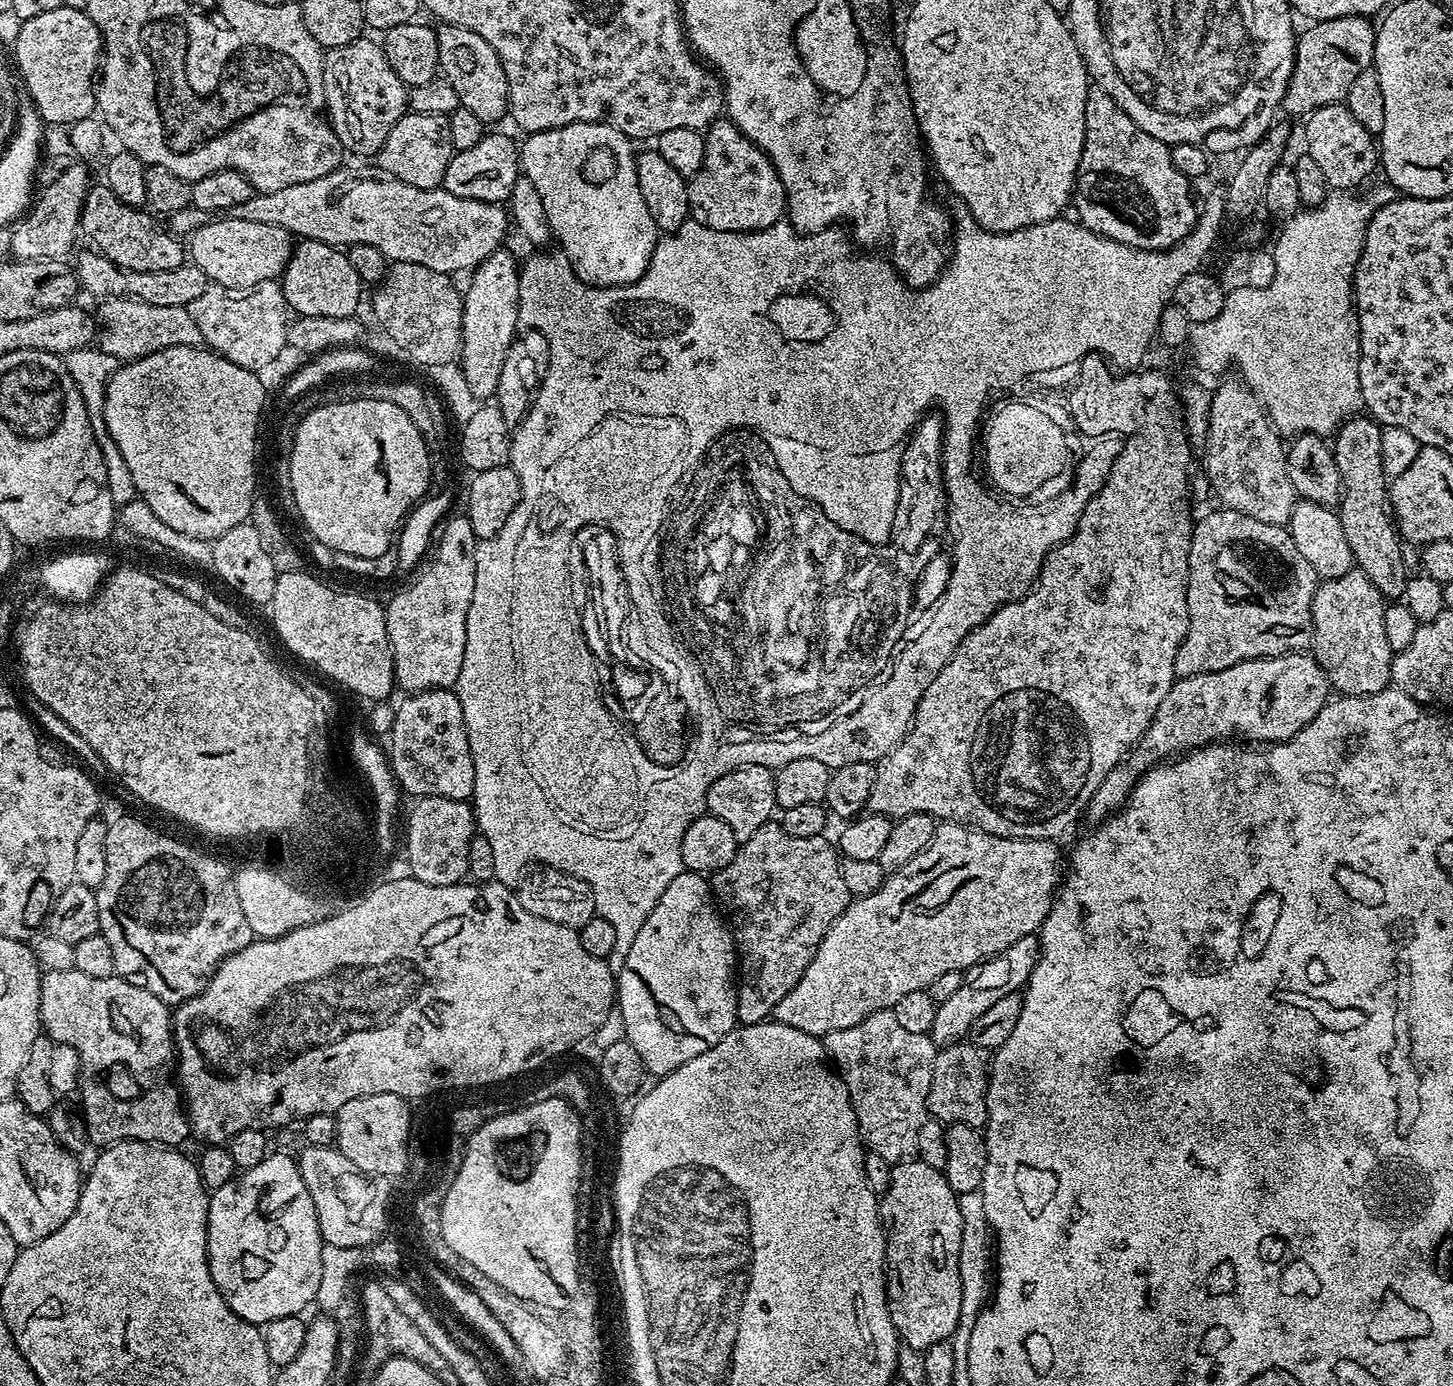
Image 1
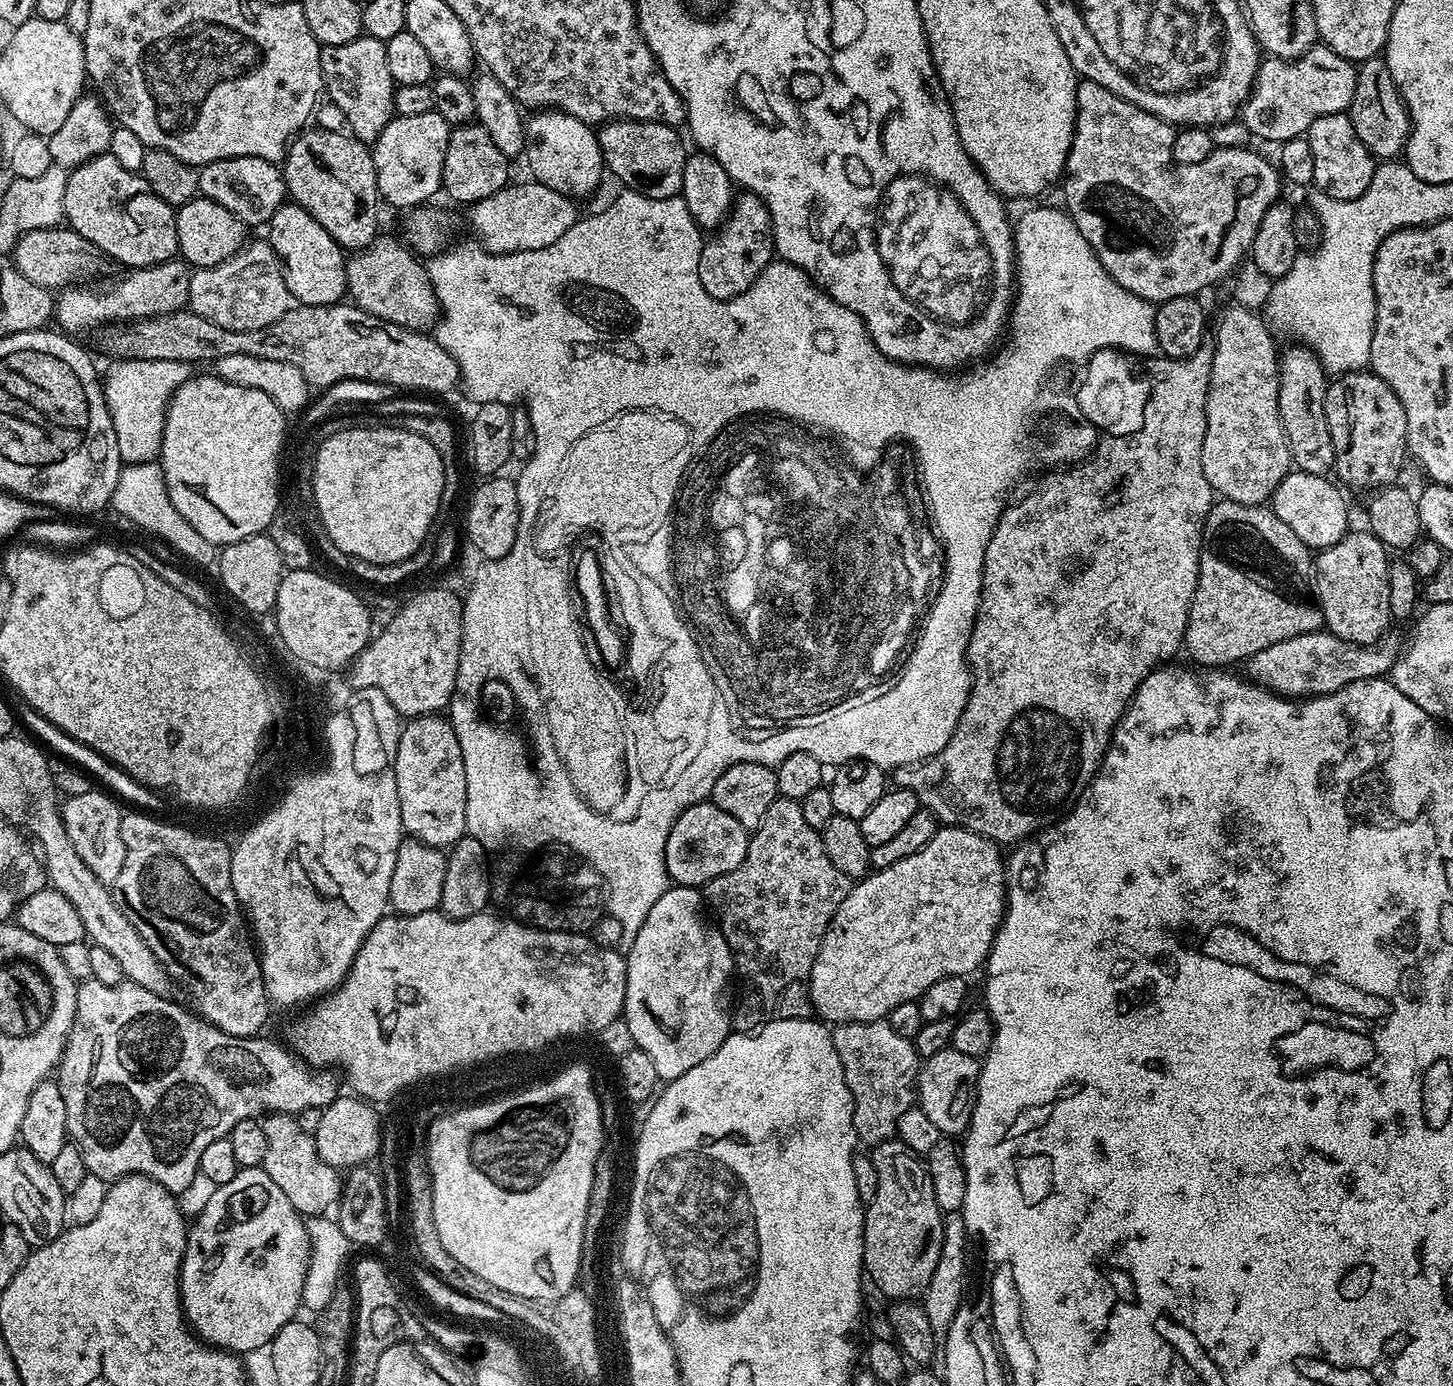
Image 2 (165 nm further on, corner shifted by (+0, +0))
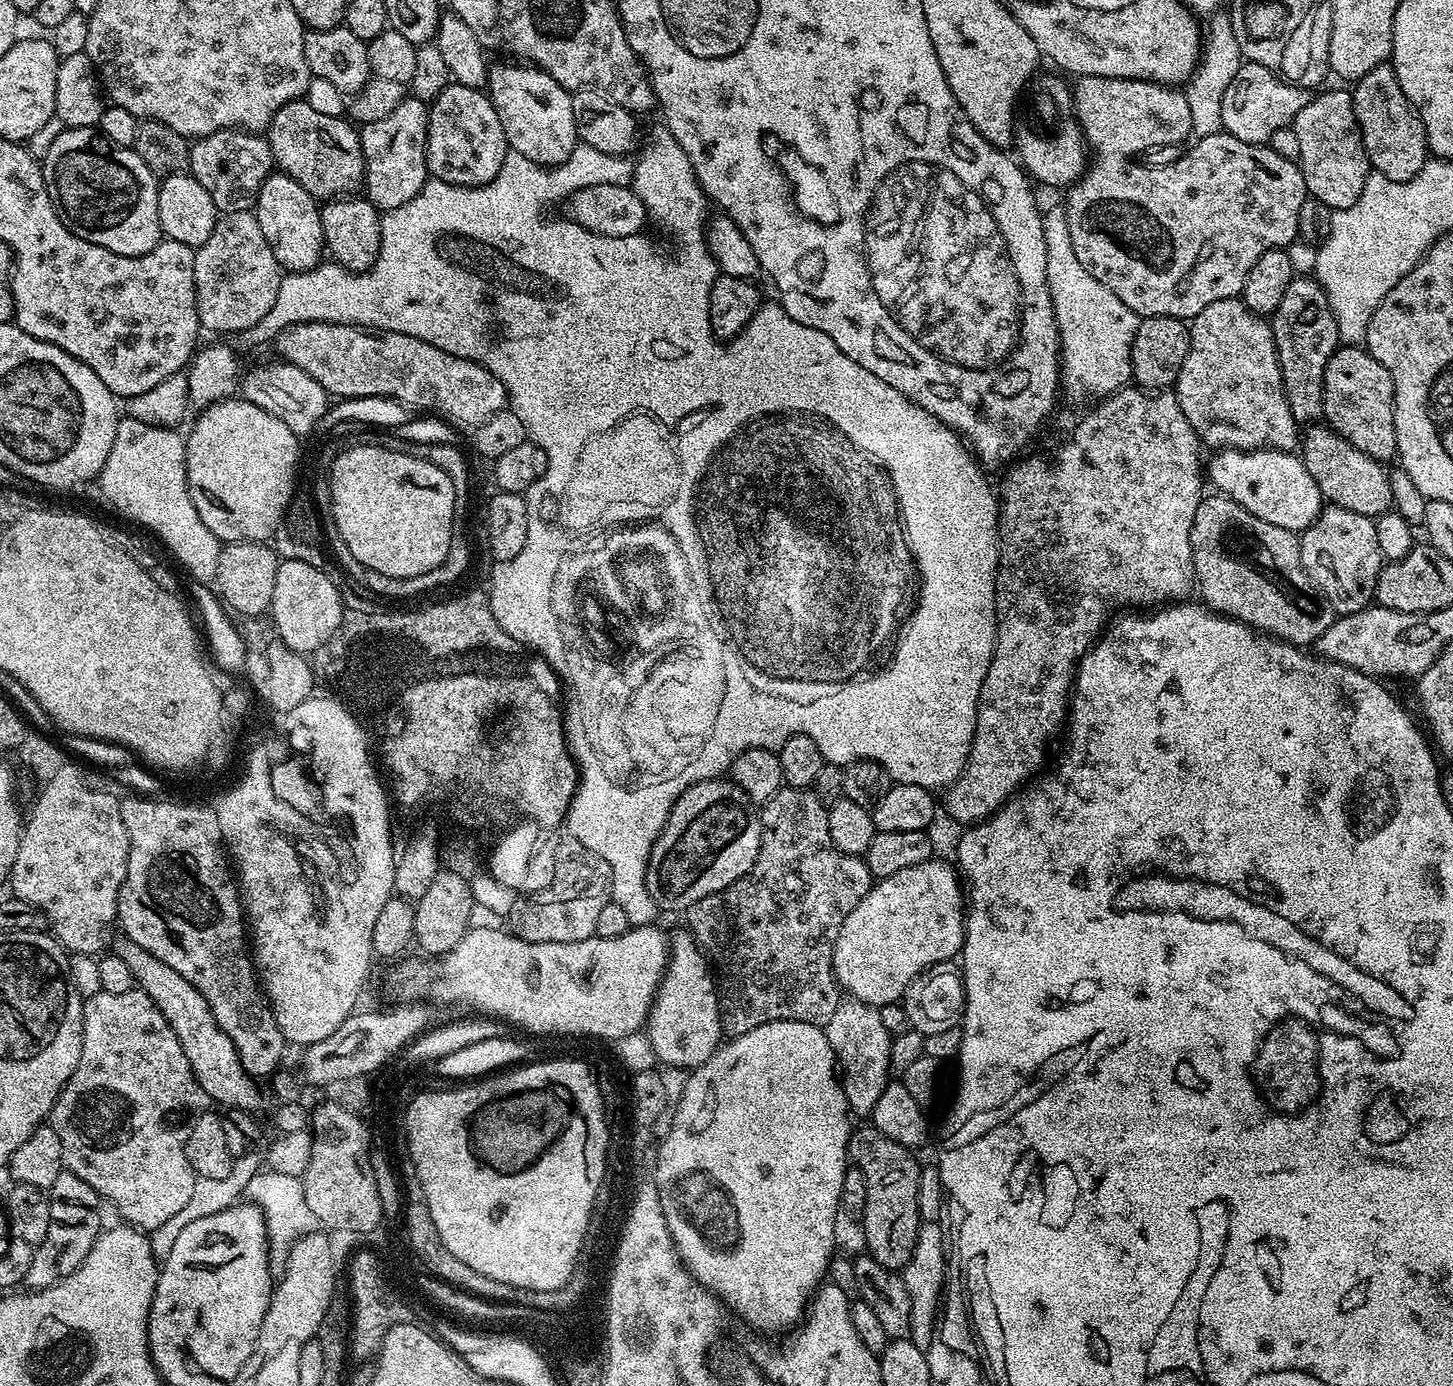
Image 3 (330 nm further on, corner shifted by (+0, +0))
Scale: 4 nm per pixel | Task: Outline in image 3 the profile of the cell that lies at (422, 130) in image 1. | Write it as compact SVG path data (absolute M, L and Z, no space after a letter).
M406 98L389 116L382 118L382 122L370 122L359 129L366 199L381 213L410 202L410 198L417 196L430 179L426 166L428 109L425 101Z

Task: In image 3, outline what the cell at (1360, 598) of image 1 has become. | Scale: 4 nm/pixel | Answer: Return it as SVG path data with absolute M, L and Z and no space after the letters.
M1324 506L1319 518L1305 532L1299 533L1299 537L1302 566L1336 616L1349 616L1373 603L1376 579L1386 563L1378 546L1378 530L1373 517Z

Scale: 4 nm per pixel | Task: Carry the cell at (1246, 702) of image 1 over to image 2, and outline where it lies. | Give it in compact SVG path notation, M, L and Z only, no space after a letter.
M1321 630L1298 634L1298 638L1286 638L1286 642L1274 642L1274 646L1258 650L1258 654L1247 661L1246 668L1249 672L1247 675L1255 683L1264 685L1278 696L1311 698L1342 690L1342 686L1350 686L1350 682L1387 677L1401 651L1402 644L1392 634L1369 646L1346 642L1333 632Z

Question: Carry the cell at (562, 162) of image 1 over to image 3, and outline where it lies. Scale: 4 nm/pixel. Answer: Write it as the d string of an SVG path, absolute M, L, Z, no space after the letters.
M520 62L508 63L512 64L493 63L489 67L486 94L498 114L498 122L502 122L502 130L506 134L509 149L522 154L522 158L530 158L530 162L543 164L546 168L565 164L578 143L576 135L577 113L572 105L573 93L567 88L558 86L558 82L554 82L554 78L550 78L550 74L546 74L541 68L525 66Z

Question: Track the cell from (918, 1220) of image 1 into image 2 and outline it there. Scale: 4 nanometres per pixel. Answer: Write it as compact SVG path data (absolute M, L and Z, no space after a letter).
M899 1138L883 1140L871 1149L874 1170L878 1170L878 1191L864 1210L863 1271L876 1283L881 1297L889 1301L923 1297L934 1266L942 1254L945 1213L934 1198L934 1182L925 1161Z

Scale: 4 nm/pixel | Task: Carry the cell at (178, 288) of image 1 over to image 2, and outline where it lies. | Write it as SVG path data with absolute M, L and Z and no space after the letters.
M67 226L23 233L12 248L10 259L19 272L30 278L30 282L49 290L63 290L74 284L91 281L104 274L99 272L106 271L110 265L109 257L99 252L86 238L82 238L82 234Z

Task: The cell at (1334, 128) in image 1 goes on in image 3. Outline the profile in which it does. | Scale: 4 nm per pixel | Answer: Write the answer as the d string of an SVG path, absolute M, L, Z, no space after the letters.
M1336 88L1333 92L1324 92L1321 96L1313 95L1298 110L1292 127L1298 136L1298 161L1300 172L1304 176L1307 195L1312 196L1328 210L1349 208L1358 202L1362 186L1366 182L1370 165L1362 142L1358 122L1354 118L1351 91Z

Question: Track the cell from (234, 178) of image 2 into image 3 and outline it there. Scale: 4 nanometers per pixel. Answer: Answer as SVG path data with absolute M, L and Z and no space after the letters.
M225 130L191 141L187 171L202 185L206 194L210 194L217 213L252 212L266 178L273 175L274 161L263 135Z

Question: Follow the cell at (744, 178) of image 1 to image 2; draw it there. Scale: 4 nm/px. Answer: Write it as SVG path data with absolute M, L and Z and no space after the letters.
M741 191L732 201L732 211L713 236L716 237L705 243L698 258L700 287L715 300L733 300L745 292L774 259L772 216L760 196Z

